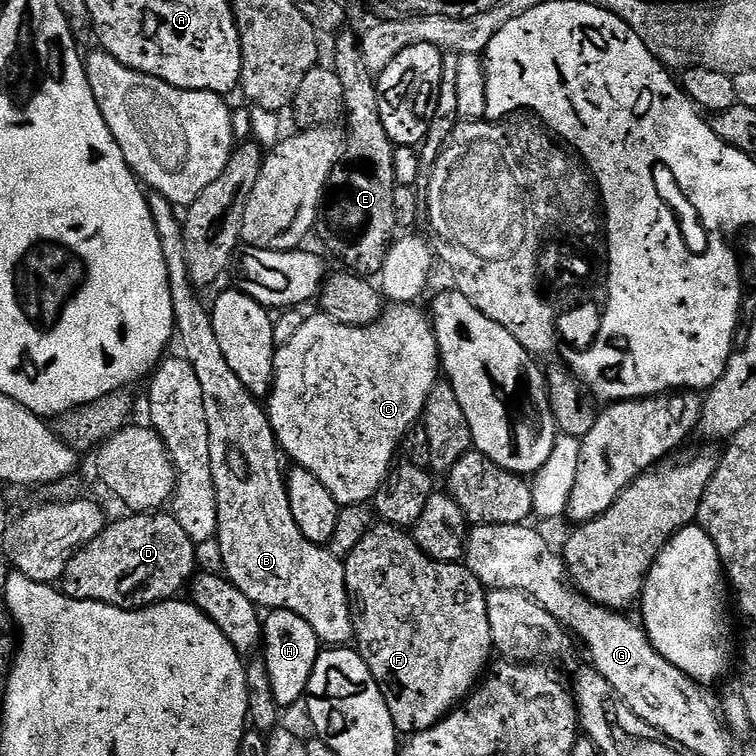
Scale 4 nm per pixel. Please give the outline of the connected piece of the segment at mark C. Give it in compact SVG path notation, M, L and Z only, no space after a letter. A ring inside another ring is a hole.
M415 303L395 304L385 307L380 313L380 319L370 326L359 328L358 326L342 326L334 322L330 317L323 314L309 315L308 320L290 342L279 345L276 349L276 361L274 362L274 382L272 390L266 397L266 411L268 421L276 435L276 443L280 445L281 453L292 459L291 463L297 468L310 470L326 490L336 499L336 503L343 506L346 504L368 504L375 497L377 490L382 486L386 474L391 470L398 456L400 440L409 430L417 427L418 421L423 417L426 398L430 398L432 387L441 379L442 365L440 351L436 335L432 329L432 321L429 313L418 308Z

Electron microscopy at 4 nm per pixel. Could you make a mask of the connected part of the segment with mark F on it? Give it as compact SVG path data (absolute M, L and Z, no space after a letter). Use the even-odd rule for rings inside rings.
M377 523L354 546L354 550L344 560L344 573L346 574L346 590L348 591L348 605L352 607L352 631L354 633L354 644L360 656L366 662L370 674L374 674L374 682L378 682L378 690L382 690L382 698L386 698L386 706L390 710L390 718L394 722L397 733L411 734L430 730L443 720L453 708L457 707L479 685L490 661L494 656L492 646L492 635L490 634L490 614L486 614L486 598L488 592L484 584L463 563L443 564L437 560L431 560L424 551L416 545L415 540L403 528L396 528L392 524Z

